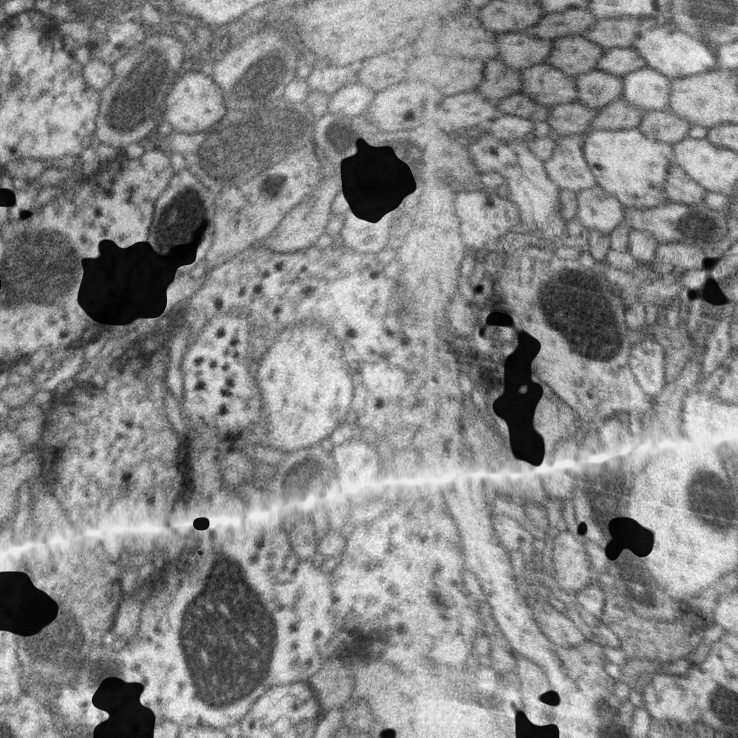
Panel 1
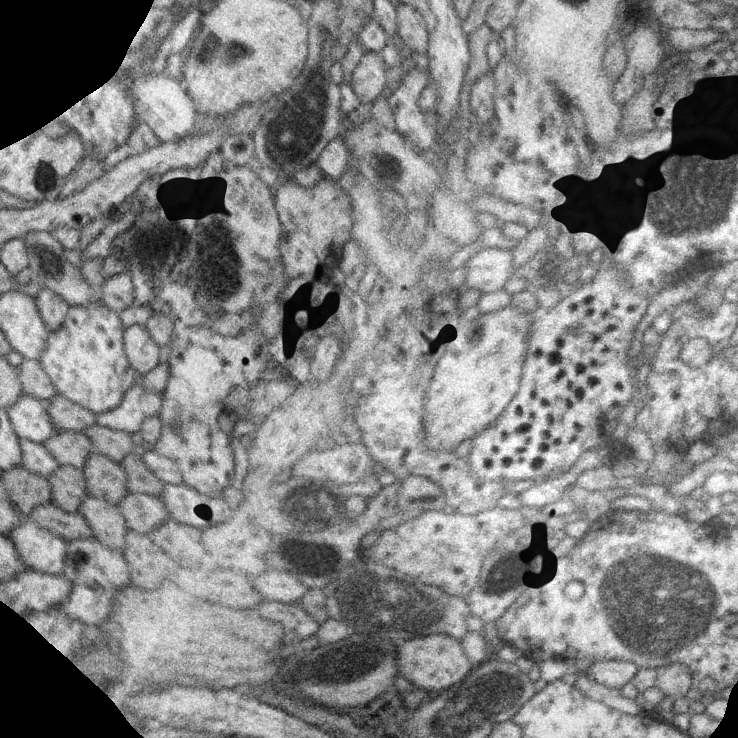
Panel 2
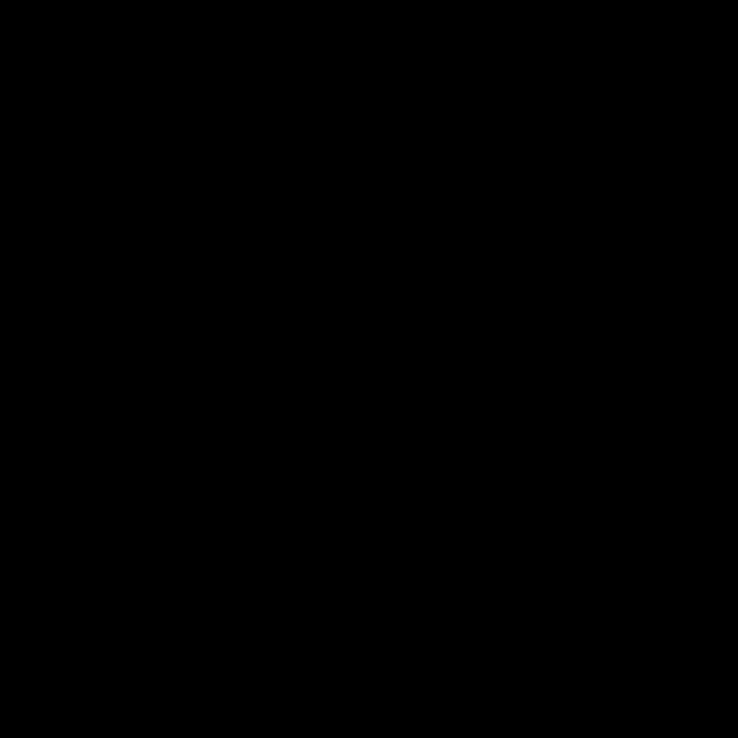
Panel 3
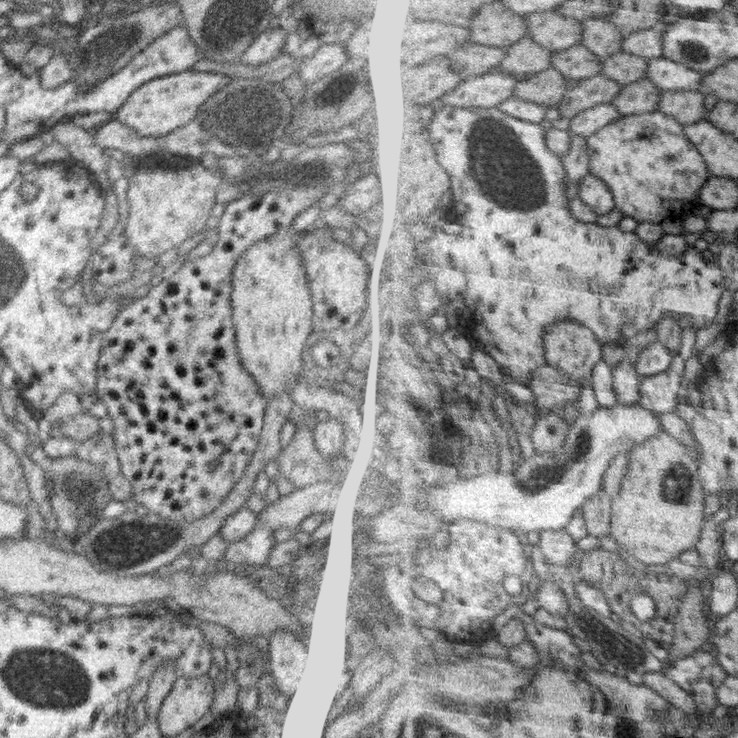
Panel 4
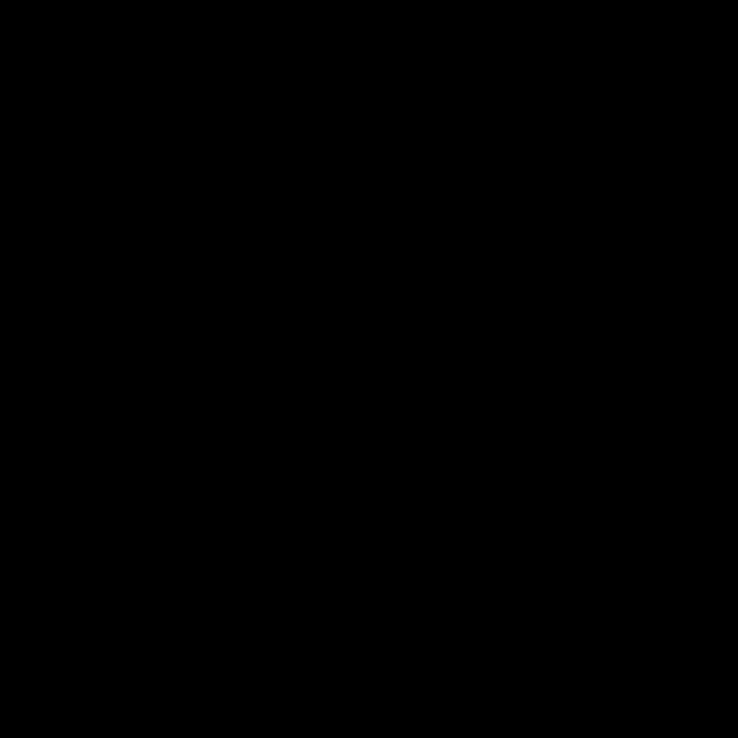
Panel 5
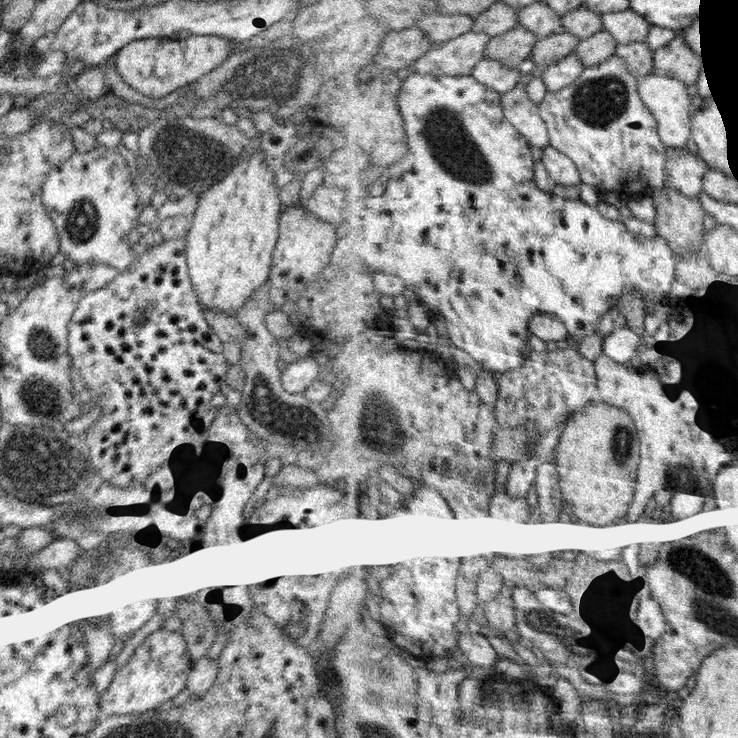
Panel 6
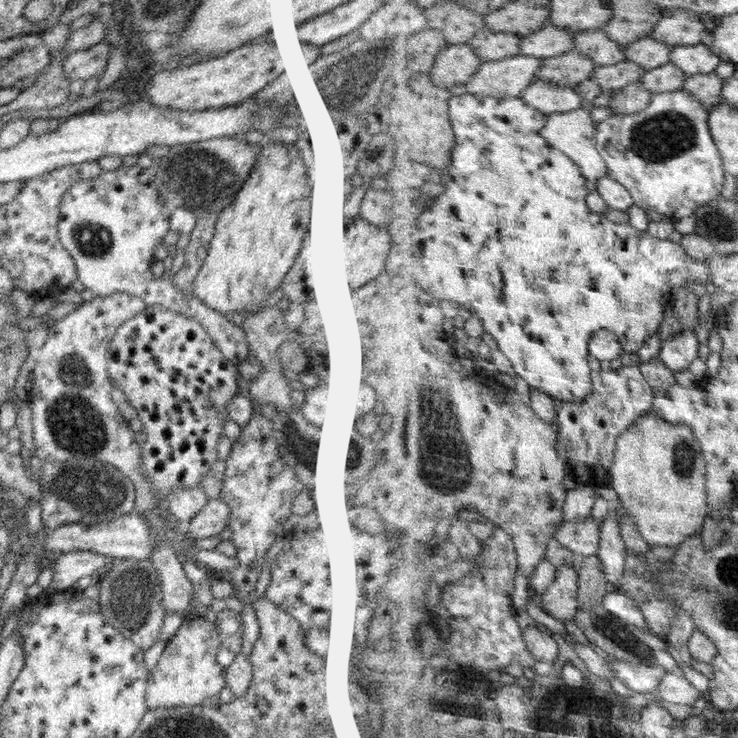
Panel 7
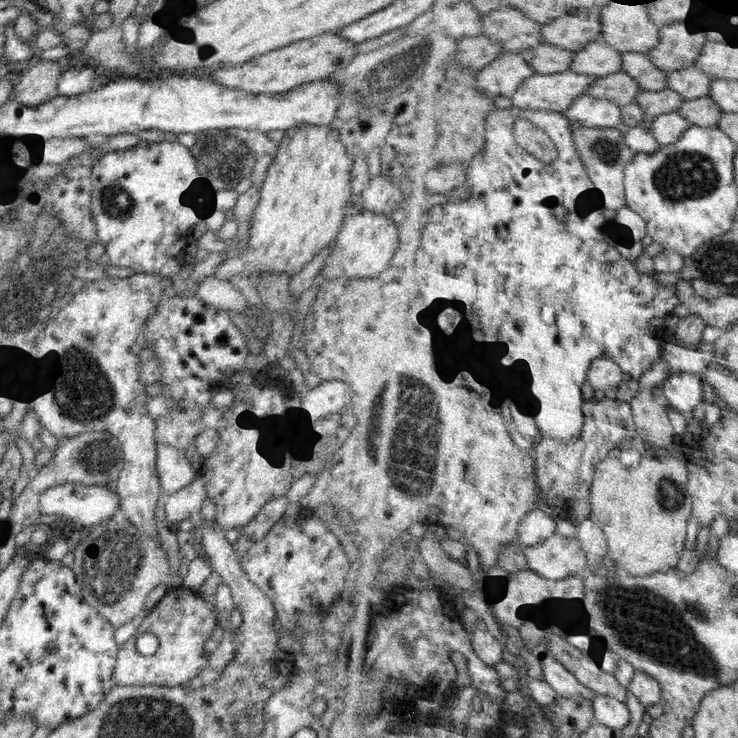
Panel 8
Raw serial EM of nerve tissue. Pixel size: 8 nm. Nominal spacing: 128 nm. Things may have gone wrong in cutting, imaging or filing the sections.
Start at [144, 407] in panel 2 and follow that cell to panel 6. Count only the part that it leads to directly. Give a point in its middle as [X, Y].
[570, 69]

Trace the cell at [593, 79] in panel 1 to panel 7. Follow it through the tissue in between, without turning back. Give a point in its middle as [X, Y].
[650, 53]

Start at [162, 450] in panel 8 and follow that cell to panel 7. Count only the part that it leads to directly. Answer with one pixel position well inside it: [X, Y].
[183, 505]

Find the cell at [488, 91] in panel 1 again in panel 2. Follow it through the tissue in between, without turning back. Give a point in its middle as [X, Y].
[142, 511]

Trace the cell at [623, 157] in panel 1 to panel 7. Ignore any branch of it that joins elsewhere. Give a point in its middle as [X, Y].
[666, 155]

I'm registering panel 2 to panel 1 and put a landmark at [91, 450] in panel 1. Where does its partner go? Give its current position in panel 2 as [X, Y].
[706, 407]

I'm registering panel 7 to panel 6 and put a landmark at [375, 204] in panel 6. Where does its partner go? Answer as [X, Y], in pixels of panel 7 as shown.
[427, 222]

